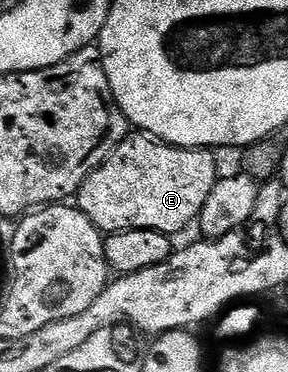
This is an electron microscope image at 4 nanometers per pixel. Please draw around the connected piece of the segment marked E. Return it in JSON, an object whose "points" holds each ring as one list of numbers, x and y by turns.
{"points":[[131,133,128,134,127,138,121,141,121,145,117,145,117,149,111,156,107,158,104,163,82,183,82,185,80,185,77,196,77,206,80,211,85,213,85,217,89,217,89,221,93,221,93,225,104,233,149,229,150,231,159,231,163,235,175,237,178,236,178,231,185,230,190,223,192,226,192,224,198,220,201,209,205,205,209,193,213,193,213,185,217,180,219,180,219,177,214,164,214,157,210,150,201,147,174,147,172,143,160,143,159,140,151,138,151,136,146,133]]}

